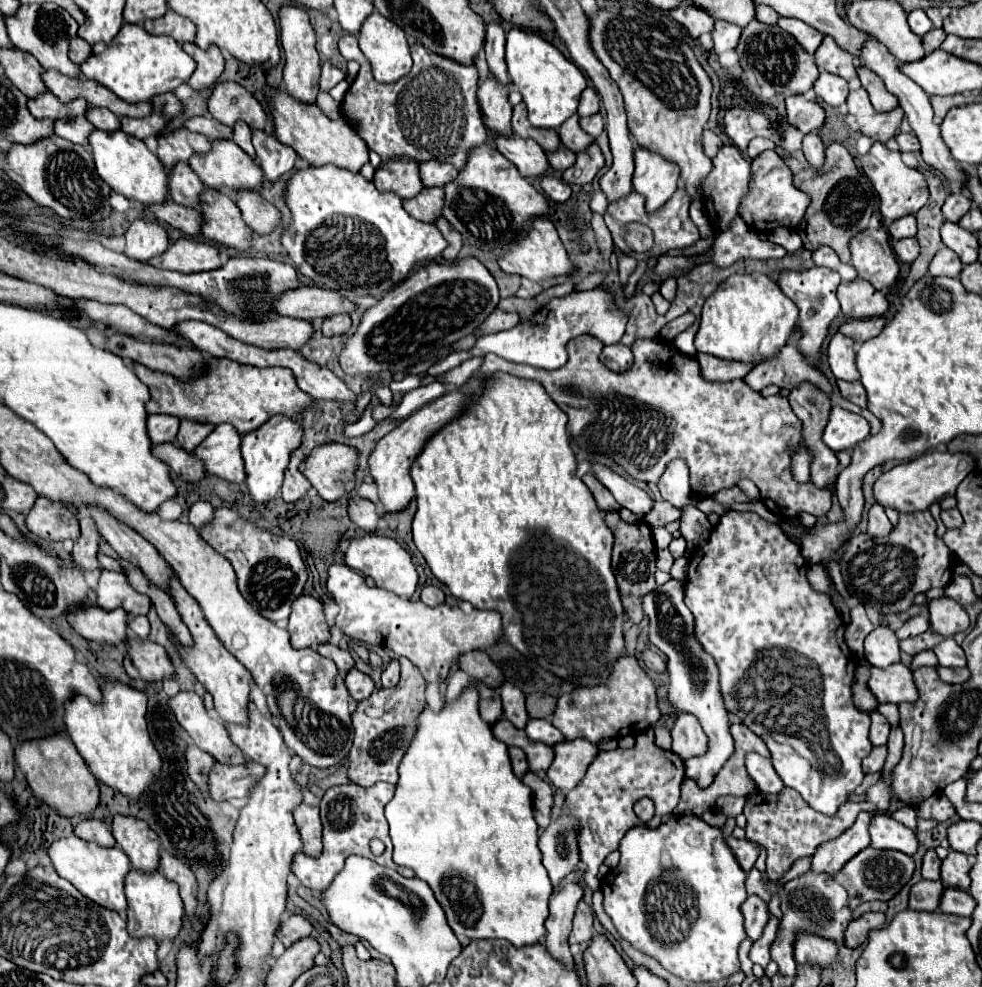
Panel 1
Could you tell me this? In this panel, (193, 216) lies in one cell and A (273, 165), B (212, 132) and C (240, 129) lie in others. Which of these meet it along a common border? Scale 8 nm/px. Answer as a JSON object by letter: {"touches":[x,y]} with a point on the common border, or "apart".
{"A":"apart","B":"apart","C":"apart"}

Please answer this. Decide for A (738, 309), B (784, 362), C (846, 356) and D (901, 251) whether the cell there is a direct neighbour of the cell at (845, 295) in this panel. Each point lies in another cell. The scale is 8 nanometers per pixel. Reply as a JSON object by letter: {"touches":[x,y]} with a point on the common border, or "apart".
{"A":"apart","B":"apart","C":"apart","D":"apart"}

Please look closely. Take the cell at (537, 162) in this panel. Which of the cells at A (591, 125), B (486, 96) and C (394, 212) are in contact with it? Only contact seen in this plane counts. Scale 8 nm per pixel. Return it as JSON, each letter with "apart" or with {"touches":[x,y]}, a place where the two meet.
{"A":"apart","B":{"touches":[502,135]},"C":"apart"}

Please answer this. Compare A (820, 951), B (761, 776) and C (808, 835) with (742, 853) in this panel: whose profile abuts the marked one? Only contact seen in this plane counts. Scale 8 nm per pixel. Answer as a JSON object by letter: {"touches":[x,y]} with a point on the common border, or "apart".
{"A":"apart","B":"apart","C":{"touches":[751,840]}}

